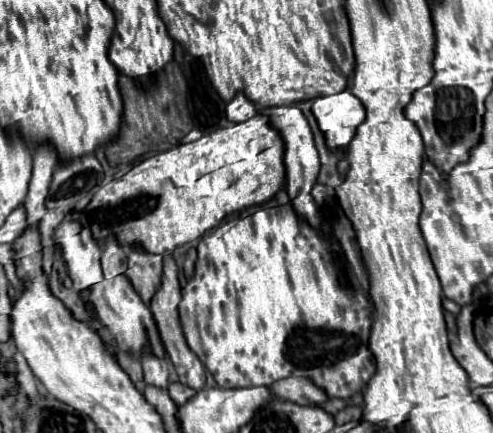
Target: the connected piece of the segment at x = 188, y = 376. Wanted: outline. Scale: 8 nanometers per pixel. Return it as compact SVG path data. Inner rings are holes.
M172 266L172 270L164 270L162 274L162 286L160 286L160 292L156 292L156 296L152 298L152 304L150 304L150 310L154 314L154 320L156 320L156 326L158 326L158 332L160 332L160 338L164 342L164 348L180 376L180 382L194 388L194 390L202 390L206 386L206 376L204 376L204 364L200 362L200 358L190 350L188 342L186 342L186 336L182 332L182 326L180 326L180 318L178 318L178 304L182 300L182 294L180 294L180 284L178 284L178 276L176 276L176 266Z

